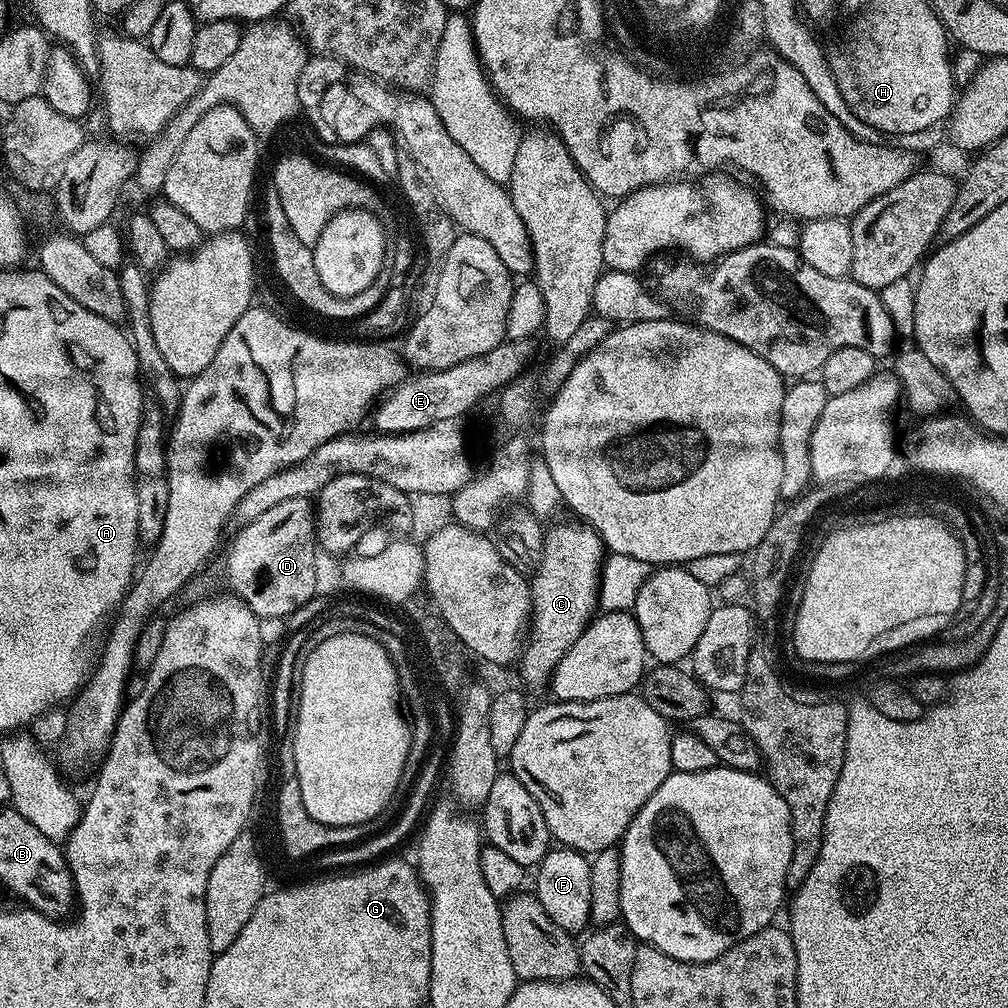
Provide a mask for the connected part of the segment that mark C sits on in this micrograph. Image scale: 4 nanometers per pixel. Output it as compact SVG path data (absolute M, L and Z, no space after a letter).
M568 518L565 524L556 524L549 527L544 534L544 549L542 550L542 562L536 569L530 580L532 589L532 615L530 617L530 627L526 632L526 643L520 653L518 669L520 676L532 688L540 688L549 683L552 678L552 671L562 654L578 642L582 630L586 627L592 617L598 612L598 598L600 592L600 573L606 557L604 543L600 541L600 536L579 518Z

